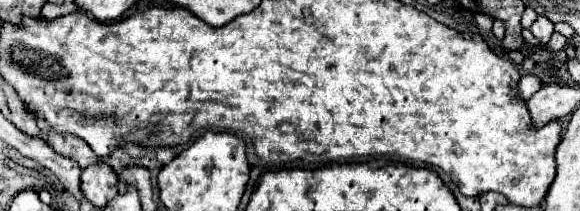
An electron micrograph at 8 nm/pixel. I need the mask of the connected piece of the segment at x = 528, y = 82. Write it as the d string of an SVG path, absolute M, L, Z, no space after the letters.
M524 74L522 80L518 82L518 96L522 96L522 100L528 100L532 94L536 94L540 90L542 82L538 76L534 74Z

